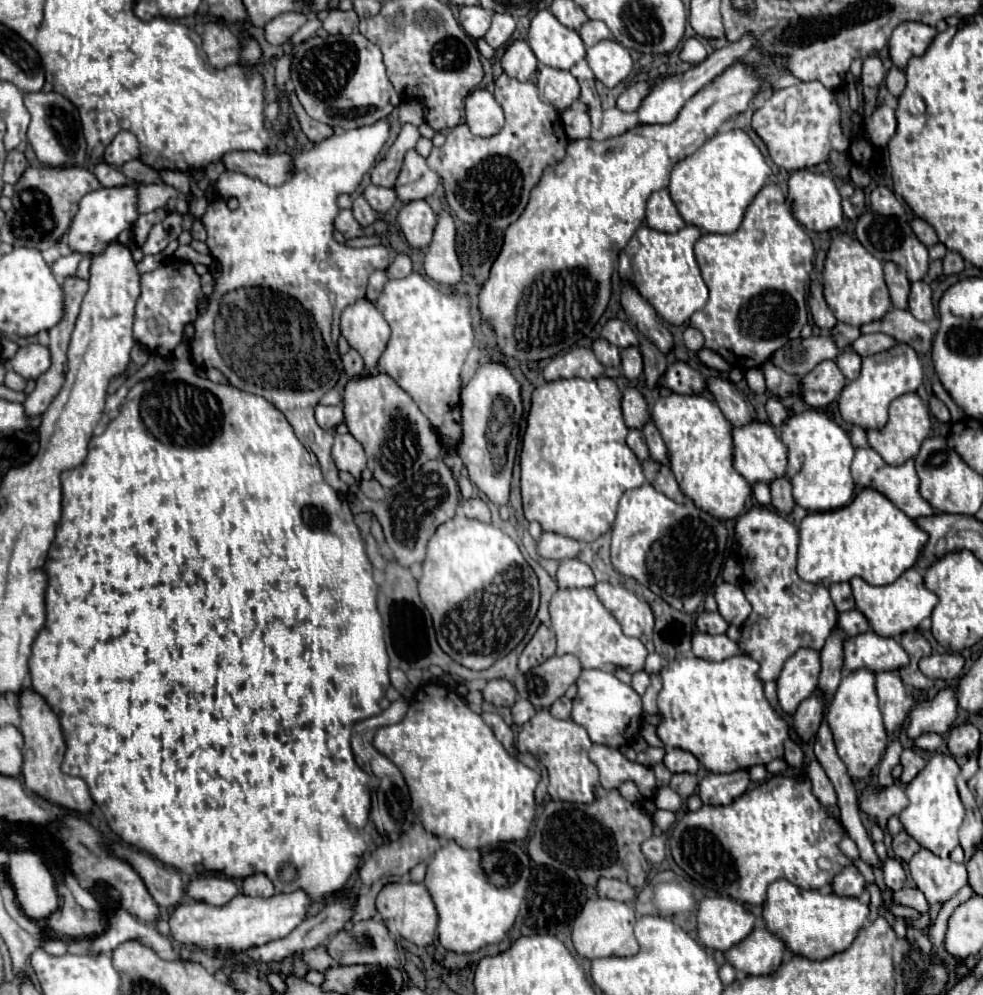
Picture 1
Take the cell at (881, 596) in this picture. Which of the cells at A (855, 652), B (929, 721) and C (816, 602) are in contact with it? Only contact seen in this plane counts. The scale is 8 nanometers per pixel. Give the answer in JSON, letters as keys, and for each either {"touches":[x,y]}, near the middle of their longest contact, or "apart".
{"A":{"touches":[883,636]},"B":"apart","C":"apart"}

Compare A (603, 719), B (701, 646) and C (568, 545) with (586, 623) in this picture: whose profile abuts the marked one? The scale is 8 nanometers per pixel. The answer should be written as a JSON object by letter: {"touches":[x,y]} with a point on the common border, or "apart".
{"A":{"touches":[597,668]},"B":"apart","C":"apart"}

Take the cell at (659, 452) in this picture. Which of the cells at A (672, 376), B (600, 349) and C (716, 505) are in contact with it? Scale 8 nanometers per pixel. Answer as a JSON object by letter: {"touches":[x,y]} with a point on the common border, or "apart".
{"A":"apart","B":"apart","C":{"touches":[661,437]}}

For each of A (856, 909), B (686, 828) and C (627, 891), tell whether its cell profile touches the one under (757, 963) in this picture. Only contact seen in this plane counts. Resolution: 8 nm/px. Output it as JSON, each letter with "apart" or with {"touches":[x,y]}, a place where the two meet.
{"A":{"touches":[775,936]},"B":"apart","C":"apart"}

